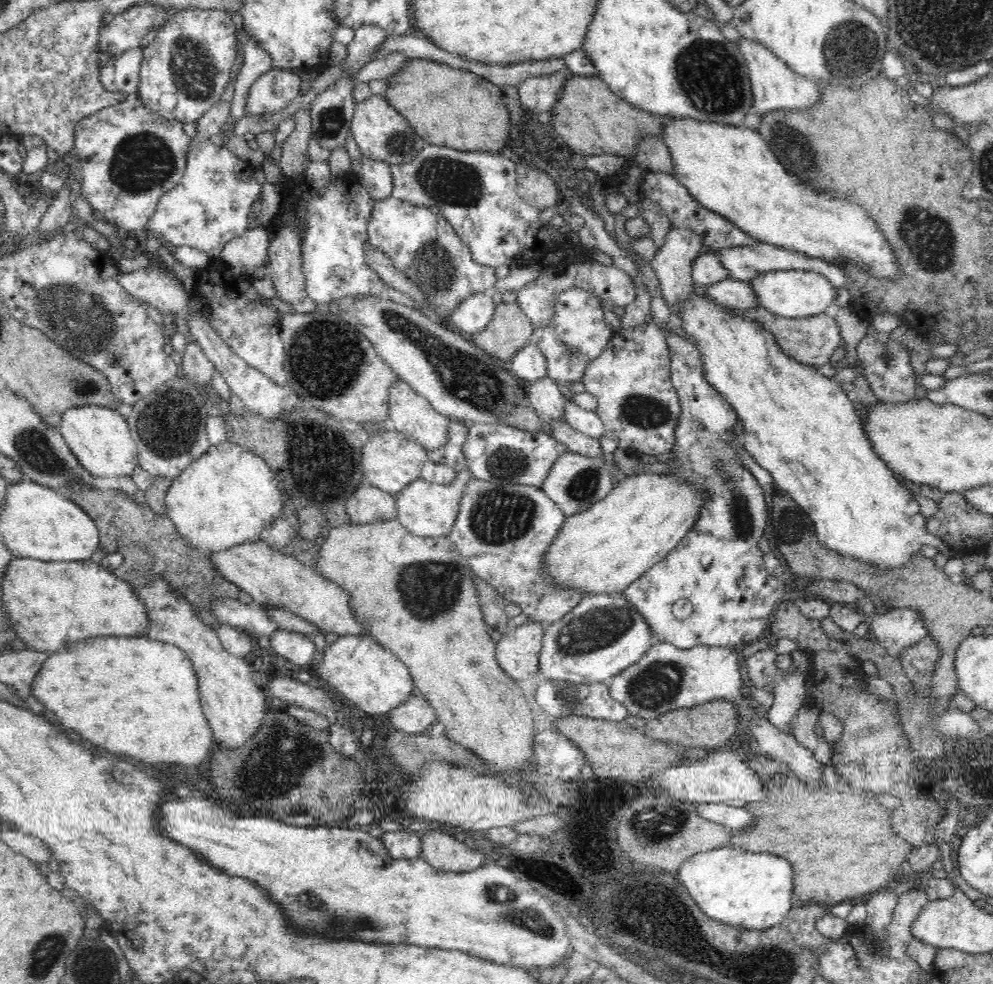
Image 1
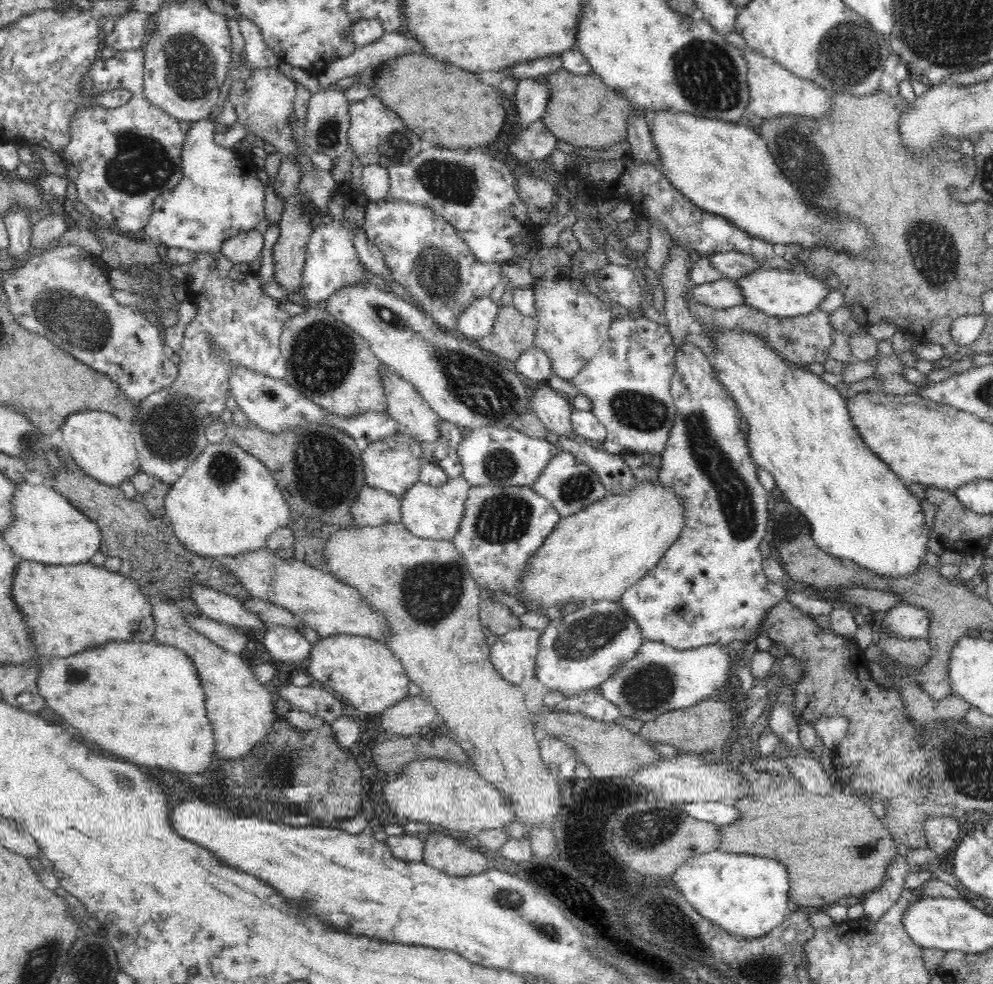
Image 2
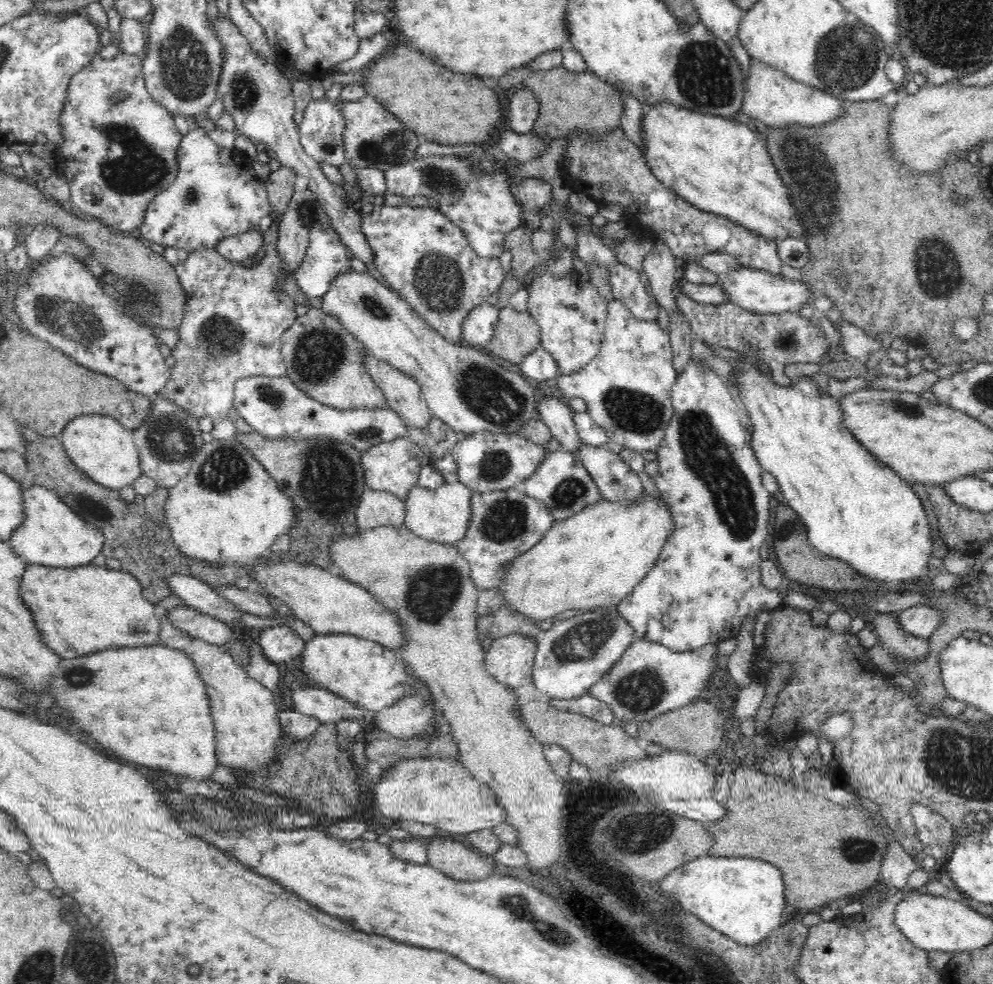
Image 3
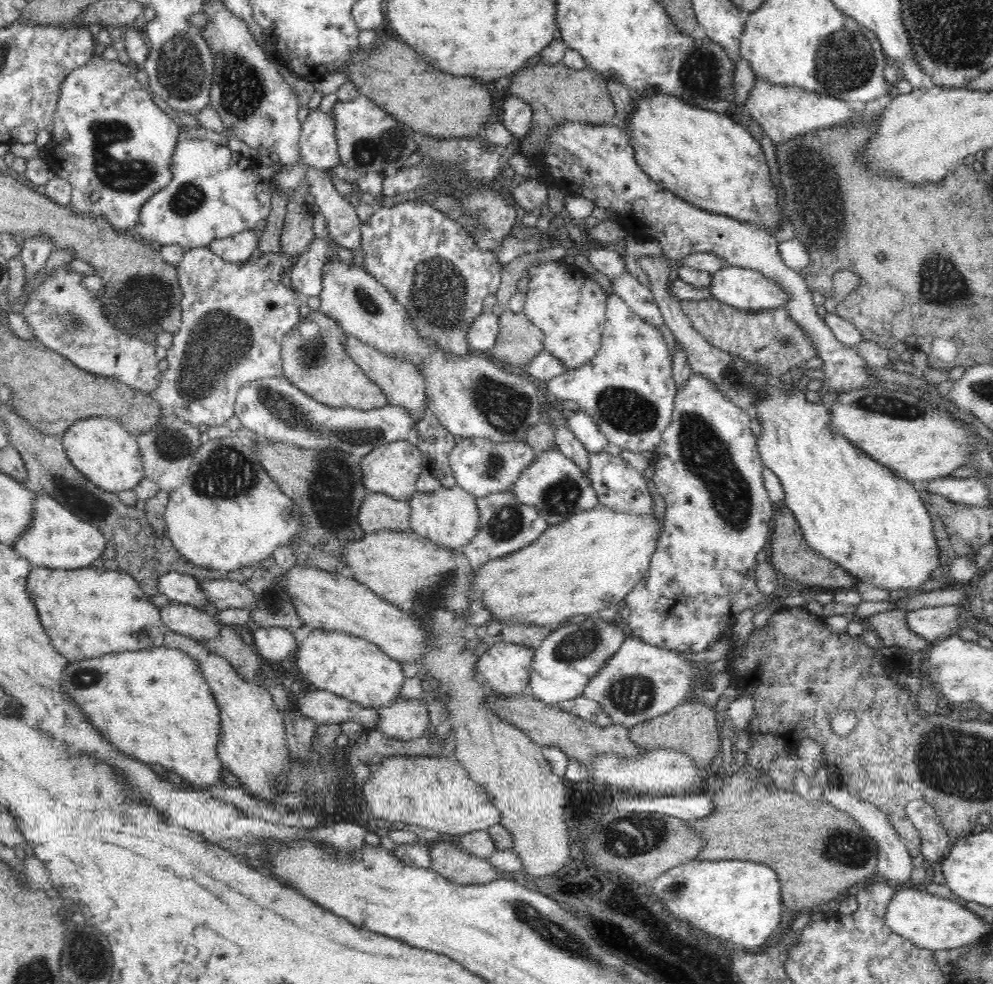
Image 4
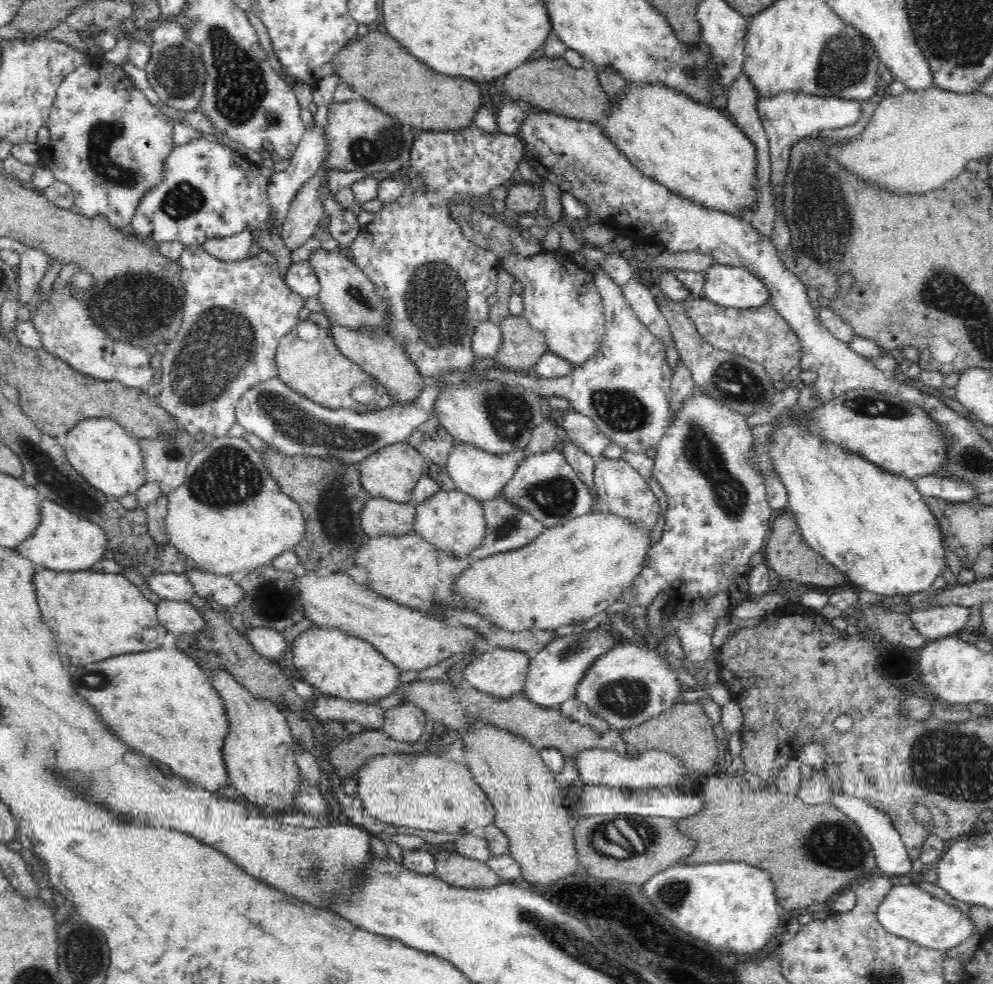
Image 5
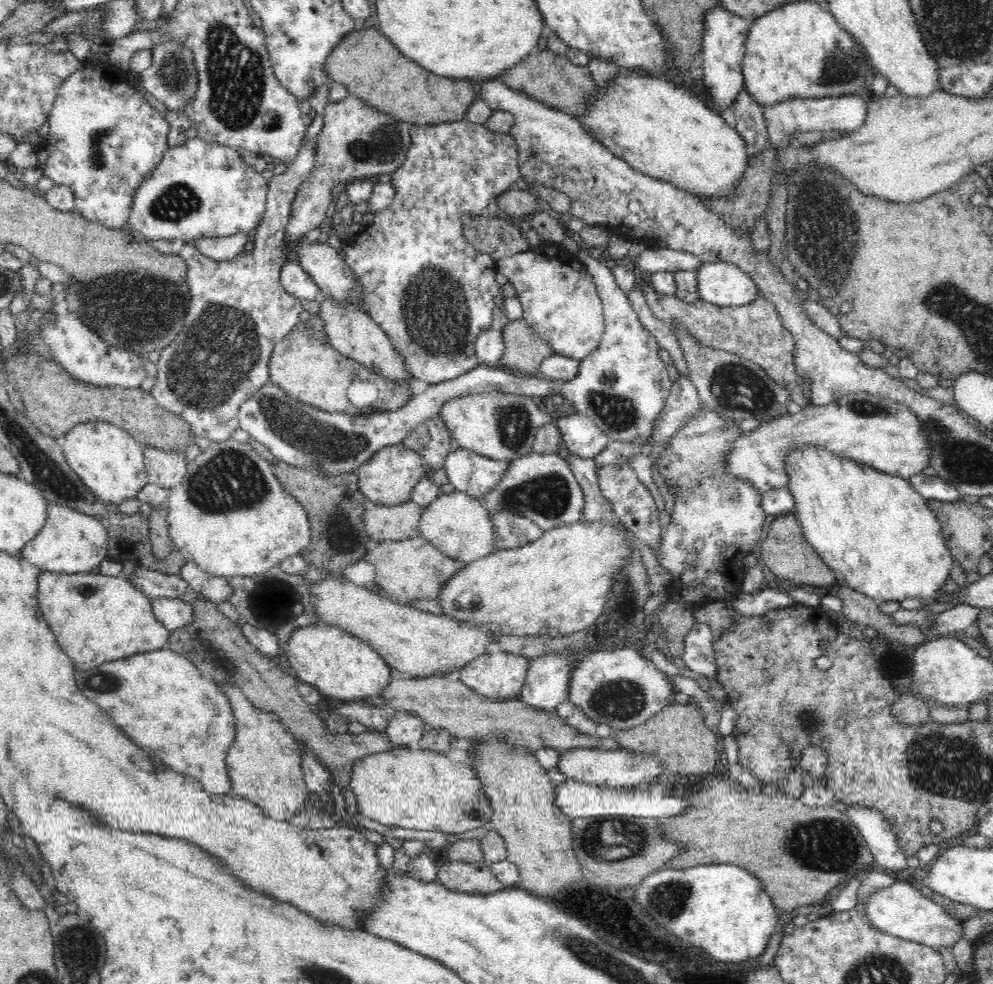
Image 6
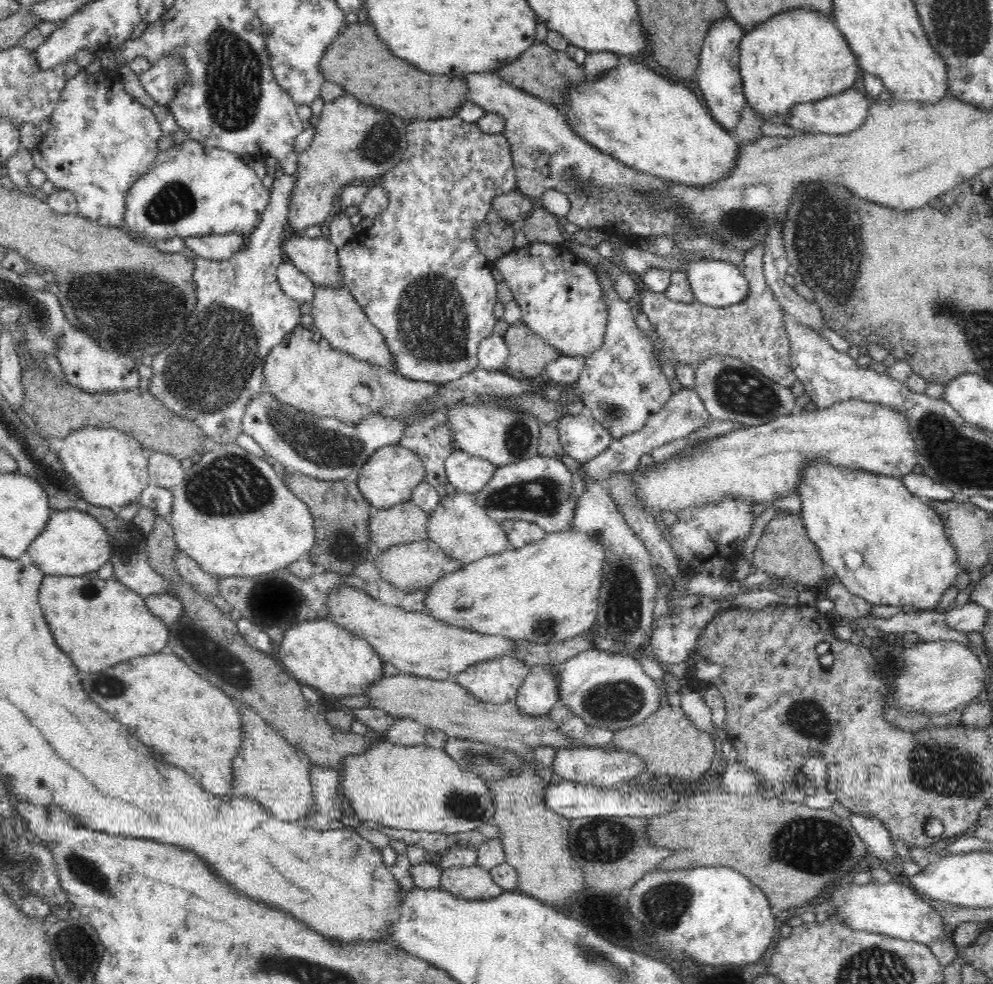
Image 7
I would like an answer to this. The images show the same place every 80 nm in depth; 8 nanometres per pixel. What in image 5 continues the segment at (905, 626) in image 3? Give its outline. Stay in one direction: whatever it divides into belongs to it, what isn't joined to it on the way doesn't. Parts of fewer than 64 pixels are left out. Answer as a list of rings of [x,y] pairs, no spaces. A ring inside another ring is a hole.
[[[967,606],[915,608],[909,613],[911,624],[928,641],[960,634],[969,621],[971,609]]]

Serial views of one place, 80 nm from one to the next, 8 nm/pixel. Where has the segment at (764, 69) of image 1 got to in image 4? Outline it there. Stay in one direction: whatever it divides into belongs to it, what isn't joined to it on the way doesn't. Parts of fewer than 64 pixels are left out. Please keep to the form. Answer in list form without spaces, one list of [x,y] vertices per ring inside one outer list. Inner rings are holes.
[[[755,75],[754,84],[751,86],[743,108],[745,108],[745,113],[749,114],[749,117],[770,136],[774,146],[796,134],[804,134],[810,130],[828,128],[850,121],[855,112],[848,101],[820,94],[802,86],[778,85],[760,75]]]

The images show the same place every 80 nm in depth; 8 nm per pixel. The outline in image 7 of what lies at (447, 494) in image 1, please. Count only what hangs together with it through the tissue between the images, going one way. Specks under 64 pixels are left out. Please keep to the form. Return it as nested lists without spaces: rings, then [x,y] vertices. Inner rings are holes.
[[[456,492],[441,498],[428,515],[426,533],[427,538],[435,542],[440,550],[464,565],[509,548],[506,533],[499,522],[494,521],[484,507],[476,502],[476,497],[470,493]]]

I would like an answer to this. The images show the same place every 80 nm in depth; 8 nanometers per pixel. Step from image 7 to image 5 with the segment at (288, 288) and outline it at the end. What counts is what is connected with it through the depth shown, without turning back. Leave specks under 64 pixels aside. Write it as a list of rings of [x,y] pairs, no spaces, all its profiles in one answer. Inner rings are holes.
[[[310,258],[292,263],[286,272],[285,282],[290,289],[305,299],[319,296],[320,281]]]

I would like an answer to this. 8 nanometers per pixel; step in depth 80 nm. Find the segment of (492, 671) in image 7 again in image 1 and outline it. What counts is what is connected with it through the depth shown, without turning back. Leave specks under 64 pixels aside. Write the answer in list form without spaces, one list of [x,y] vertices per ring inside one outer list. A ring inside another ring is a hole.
[[[534,621],[508,629],[496,644],[500,667],[514,680],[536,674],[540,670],[544,634],[544,625]]]

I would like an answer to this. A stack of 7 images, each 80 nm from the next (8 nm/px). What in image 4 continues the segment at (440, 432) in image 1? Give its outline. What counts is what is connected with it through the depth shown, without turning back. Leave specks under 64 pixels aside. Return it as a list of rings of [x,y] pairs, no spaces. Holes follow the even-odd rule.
[[[348,335],[346,350],[358,366],[372,379],[386,396],[387,405],[400,407],[406,410],[412,421],[422,421],[429,413],[427,411],[426,383],[415,368],[402,360],[394,360],[385,354],[379,353],[371,346],[359,341],[356,337]]]

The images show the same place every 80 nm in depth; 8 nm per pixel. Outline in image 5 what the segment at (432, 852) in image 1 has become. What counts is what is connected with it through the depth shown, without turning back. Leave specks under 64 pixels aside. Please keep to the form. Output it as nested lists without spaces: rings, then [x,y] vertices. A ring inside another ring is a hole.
[[[441,846],[433,848],[435,855],[434,875],[456,887],[490,888],[502,881],[486,861],[468,858],[458,851],[450,852]]]

